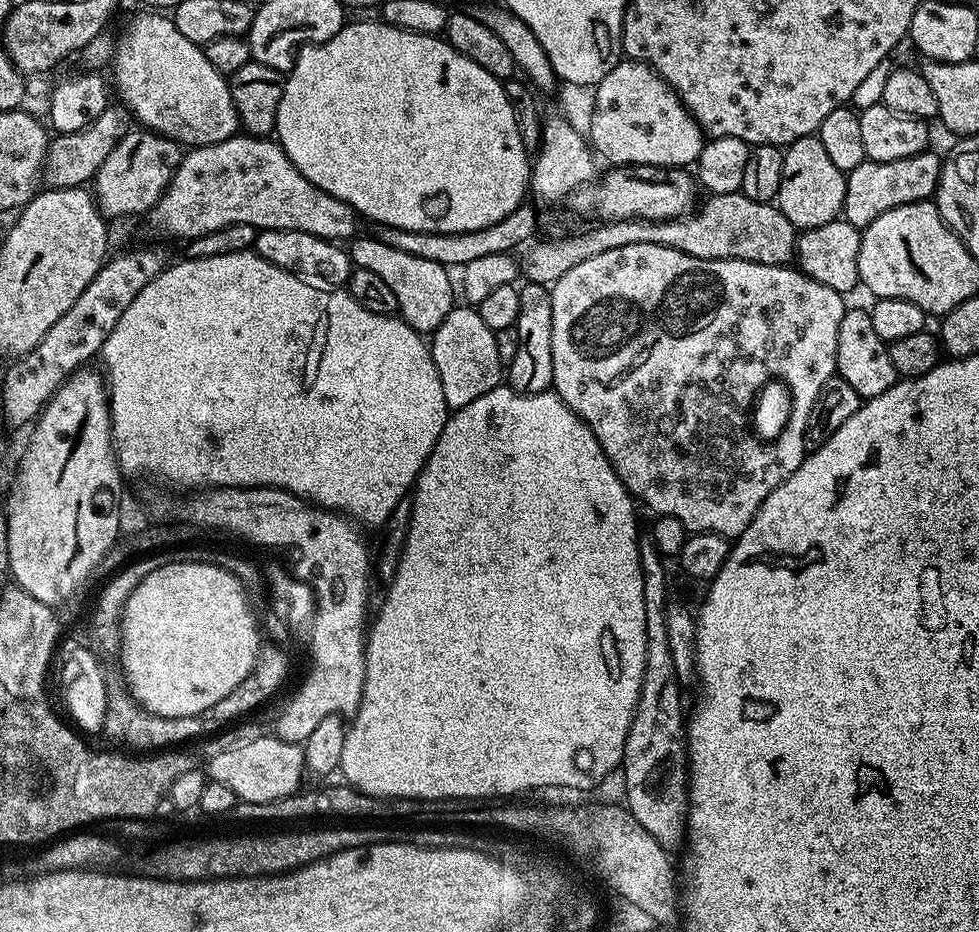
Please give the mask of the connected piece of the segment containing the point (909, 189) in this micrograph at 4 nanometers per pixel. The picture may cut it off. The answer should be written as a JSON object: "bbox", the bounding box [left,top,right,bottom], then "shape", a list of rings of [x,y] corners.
{"bbox":[843,150,941,230],"shape":[[[932,150],[919,152],[910,158],[898,158],[894,162],[863,160],[854,171],[847,173],[843,219],[863,230],[870,222],[874,222],[874,218],[886,214],[886,210],[928,200],[940,182],[941,167],[941,157],[936,157]]]}

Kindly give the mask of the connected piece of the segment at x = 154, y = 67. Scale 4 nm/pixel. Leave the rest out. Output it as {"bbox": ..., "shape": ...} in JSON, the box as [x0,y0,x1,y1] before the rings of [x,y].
{"bbox":[110,10,240,146],"shape":[[[156,10],[143,11],[129,22],[128,29],[118,36],[114,44],[114,55],[110,60],[111,83],[115,95],[116,92],[120,95],[117,96],[119,103],[128,109],[135,123],[136,120],[140,123],[137,125],[143,126],[147,131],[168,136],[181,146],[213,144],[237,135],[240,115],[236,113],[225,73],[210,66],[210,58],[206,58],[203,47],[190,42],[190,38],[186,38],[186,34],[178,30],[171,15]]]}

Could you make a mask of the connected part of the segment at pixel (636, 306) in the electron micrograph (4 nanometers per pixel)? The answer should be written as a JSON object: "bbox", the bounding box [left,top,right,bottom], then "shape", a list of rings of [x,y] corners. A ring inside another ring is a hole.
{"bbox":[550,244,846,538],"shape":[[[631,244],[618,246],[618,250],[606,250],[606,254],[598,254],[595,258],[586,258],[586,262],[578,262],[578,266],[570,266],[562,278],[551,285],[552,333],[550,346],[554,358],[554,374],[552,388],[569,410],[576,412],[588,424],[597,436],[606,458],[612,464],[618,478],[639,503],[653,508],[656,516],[678,518],[682,526],[686,526],[689,534],[693,532],[713,532],[719,536],[735,538],[744,533],[746,526],[758,514],[762,502],[777,486],[804,461],[806,455],[806,426],[810,418],[810,410],[814,406],[814,398],[818,398],[818,390],[831,376],[837,375],[836,351],[838,350],[838,325],[846,311],[845,297],[841,293],[830,290],[830,286],[822,286],[822,282],[814,282],[805,272],[796,266],[782,264],[759,264],[749,260],[707,260],[694,258],[690,254],[682,254],[682,250],[674,250],[661,244]],[[771,380],[780,380],[788,387],[792,396],[790,418],[773,440],[762,442],[750,427],[752,405],[756,395]]]}

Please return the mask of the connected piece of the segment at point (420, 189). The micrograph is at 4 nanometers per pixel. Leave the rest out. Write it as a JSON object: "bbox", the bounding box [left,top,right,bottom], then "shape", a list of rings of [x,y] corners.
{"bbox":[275,20,532,234],"shape":[[[360,20],[357,24],[345,23],[338,30],[338,34],[334,34],[334,38],[321,44],[307,44],[300,49],[294,66],[286,73],[282,98],[278,102],[275,139],[290,158],[290,162],[294,162],[296,169],[310,182],[314,182],[314,186],[346,202],[361,217],[369,216],[376,224],[411,232],[462,234],[494,226],[494,222],[502,222],[506,214],[525,203],[532,179],[530,152],[522,142],[522,134],[516,121],[518,108],[517,105],[512,105],[512,100],[504,89],[507,87],[498,78],[486,74],[486,70],[482,70],[478,62],[470,62],[470,58],[458,54],[458,50],[451,48],[447,40],[439,35],[418,34],[376,20]]]}

